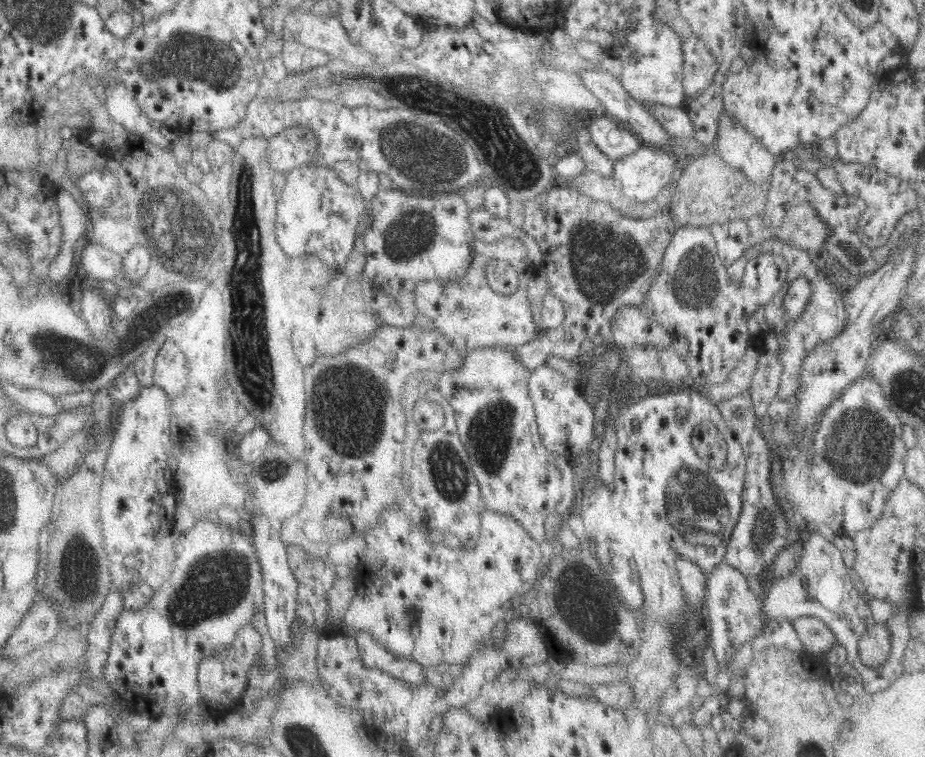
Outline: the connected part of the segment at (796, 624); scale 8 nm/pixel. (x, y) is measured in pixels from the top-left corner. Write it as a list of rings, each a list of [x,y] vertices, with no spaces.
[[[796,616],[789,623],[801,639],[805,654],[818,655],[822,652],[829,652],[837,645],[836,636],[826,628],[826,623],[818,619],[817,616]]]

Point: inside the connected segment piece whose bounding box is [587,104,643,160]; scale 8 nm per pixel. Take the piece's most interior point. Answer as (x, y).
(615, 140)

